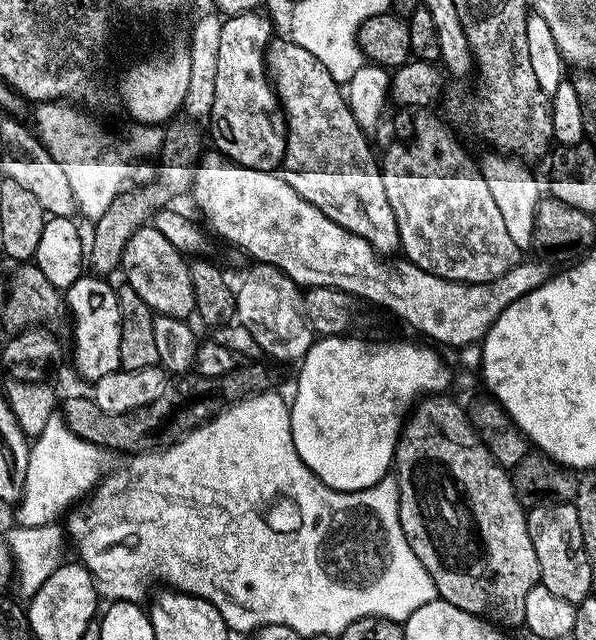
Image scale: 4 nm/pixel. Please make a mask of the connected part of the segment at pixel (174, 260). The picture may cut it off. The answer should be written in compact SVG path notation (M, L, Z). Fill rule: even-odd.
M152 226L140 228L123 250L121 268L129 268L127 282L154 314L188 321L195 312L195 290L191 286L190 261L159 230Z

